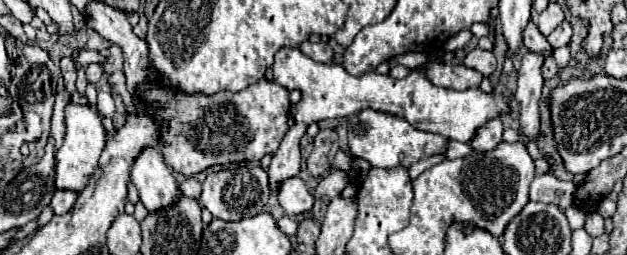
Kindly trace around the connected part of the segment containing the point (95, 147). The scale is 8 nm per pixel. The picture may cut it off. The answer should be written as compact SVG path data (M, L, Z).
M72 101L64 107L64 123L66 123L66 133L64 133L62 147L56 151L56 181L54 181L54 185L58 189L70 189L70 191L78 193L86 187L90 173L98 165L100 153L106 145L106 131L100 123L98 113L92 107L76 105Z

